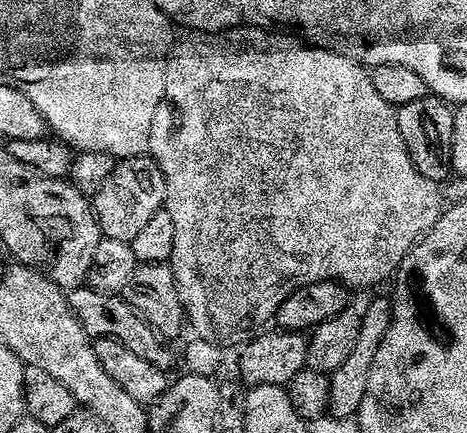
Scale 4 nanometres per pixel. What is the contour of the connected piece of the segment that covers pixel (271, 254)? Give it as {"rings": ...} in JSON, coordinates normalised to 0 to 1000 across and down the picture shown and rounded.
{"rings":[[[503,60],[497,69],[415,74],[398,85],[407,88],[394,90],[383,106],[379,99],[366,113],[364,132],[355,139],[355,229],[347,233],[343,249],[334,249],[334,277],[325,277],[325,314],[321,316],[317,356],[319,363],[330,367],[330,376],[343,388],[343,397],[351,397],[351,416],[355,418],[355,471],[351,480],[368,499],[368,508],[377,517],[377,573],[368,582],[362,612],[373,619],[373,635],[390,674],[390,700],[398,711],[398,732],[411,762],[415,753],[415,771],[426,783],[452,788],[454,794],[478,804],[490,804],[490,799],[510,804],[546,778],[567,755],[561,751],[576,734],[580,741],[593,727],[600,702],[608,702],[608,693],[617,693],[617,684],[625,684],[625,674],[634,674],[660,656],[730,651],[734,661],[764,672],[762,667],[784,670],[790,661],[809,661],[816,651],[831,649],[833,642],[837,649],[852,626],[859,624],[861,603],[878,589],[880,573],[946,506],[951,492],[946,457],[951,467],[951,448],[949,441],[946,448],[938,441],[944,439],[940,423],[916,416],[908,406],[899,406],[899,397],[891,397],[891,379],[882,379],[882,360],[874,360],[874,342],[865,333],[865,314],[857,314],[850,252],[839,240],[831,240],[831,231],[818,229],[814,212],[805,212],[805,194],[797,194],[792,182],[794,164],[777,152],[773,143],[754,139],[745,129],[722,125],[709,115],[690,115],[681,106],[657,102],[645,85],[623,83],[612,74],[589,74],[585,67],[559,60]]]}

